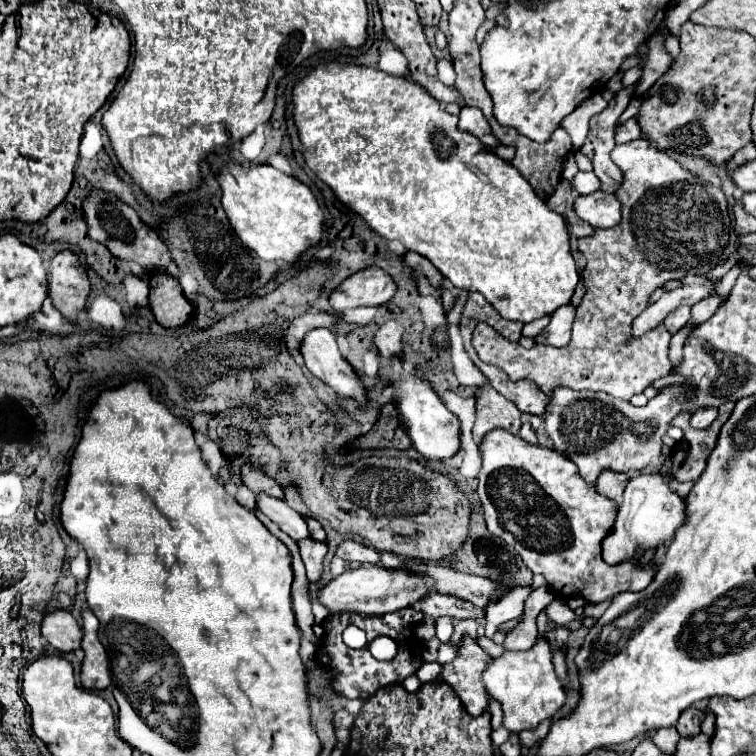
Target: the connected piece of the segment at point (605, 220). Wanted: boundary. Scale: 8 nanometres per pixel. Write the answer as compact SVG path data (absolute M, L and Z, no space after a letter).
M592 192L574 200L574 212L580 220L594 228L612 228L620 222L620 202L614 194Z

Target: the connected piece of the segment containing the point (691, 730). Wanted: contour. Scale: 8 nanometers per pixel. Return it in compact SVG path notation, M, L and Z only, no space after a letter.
M686 708L676 724L680 736L696 736L700 734L700 724L704 720L704 712L698 708Z

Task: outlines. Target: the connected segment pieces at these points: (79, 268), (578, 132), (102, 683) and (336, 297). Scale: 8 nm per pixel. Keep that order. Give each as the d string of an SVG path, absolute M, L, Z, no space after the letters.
M62 250L52 258L48 274L48 296L52 304L64 318L74 322L78 310L86 308L86 298L90 294L90 280L84 262L74 250Z
M594 94L594 98L588 98L586 102L582 102L582 106L578 106L578 110L574 110L570 116L566 116L562 120L562 128L570 134L572 138L572 146L574 150L580 150L586 136L588 136L588 130L590 130L590 118L594 114L600 114L602 110L606 110L608 102L600 96L600 94Z
M82 610L82 650L86 652L82 662L80 680L86 690L104 690L110 686L110 666L104 646L98 640L98 618L90 610Z
M366 268L356 274L350 274L338 288L328 296L328 304L344 312L358 306L380 306L394 296L394 282L382 268Z

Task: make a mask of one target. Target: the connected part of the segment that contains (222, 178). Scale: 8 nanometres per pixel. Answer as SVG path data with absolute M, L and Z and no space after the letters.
M230 162L216 174L216 180L222 190L222 208L236 236L254 250L258 258L266 262L294 262L300 252L320 242L324 214L312 190L298 178L268 164L258 164L258 170L252 172L238 162Z

